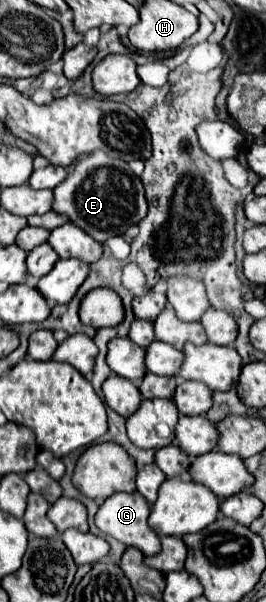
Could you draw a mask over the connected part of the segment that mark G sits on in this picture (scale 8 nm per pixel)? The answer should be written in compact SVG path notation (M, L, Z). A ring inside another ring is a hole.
M134 491L134 493L116 493L112 497L108 497L98 513L96 513L96 527L106 533L106 535L112 535L114 539L118 539L120 543L128 545L128 547L136 547L140 549L144 555L156 555L160 553L160 539L158 535L148 527L148 515L150 515L150 505L146 503L146 499Z

